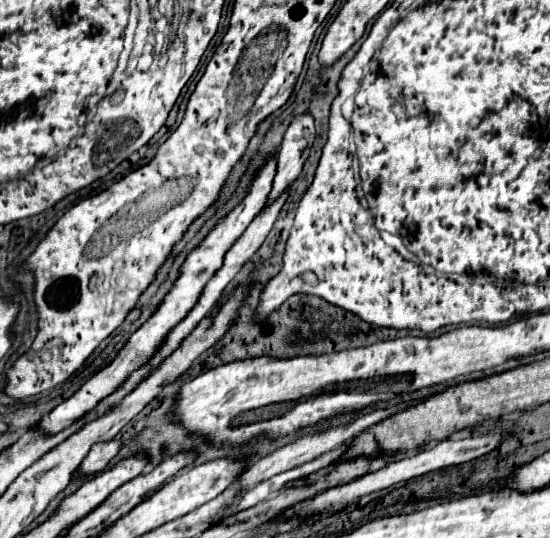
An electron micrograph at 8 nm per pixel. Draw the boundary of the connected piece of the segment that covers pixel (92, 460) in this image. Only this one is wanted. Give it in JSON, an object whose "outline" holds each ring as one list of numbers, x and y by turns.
{"outline":[[108,439,108,441,96,443,90,449,90,453,86,455,86,459,82,461,82,465,74,471,74,475,80,475,80,473,82,475,94,475,94,473,102,471,110,463,110,459,118,455,120,447,122,447,122,441,118,441,118,439]]}

